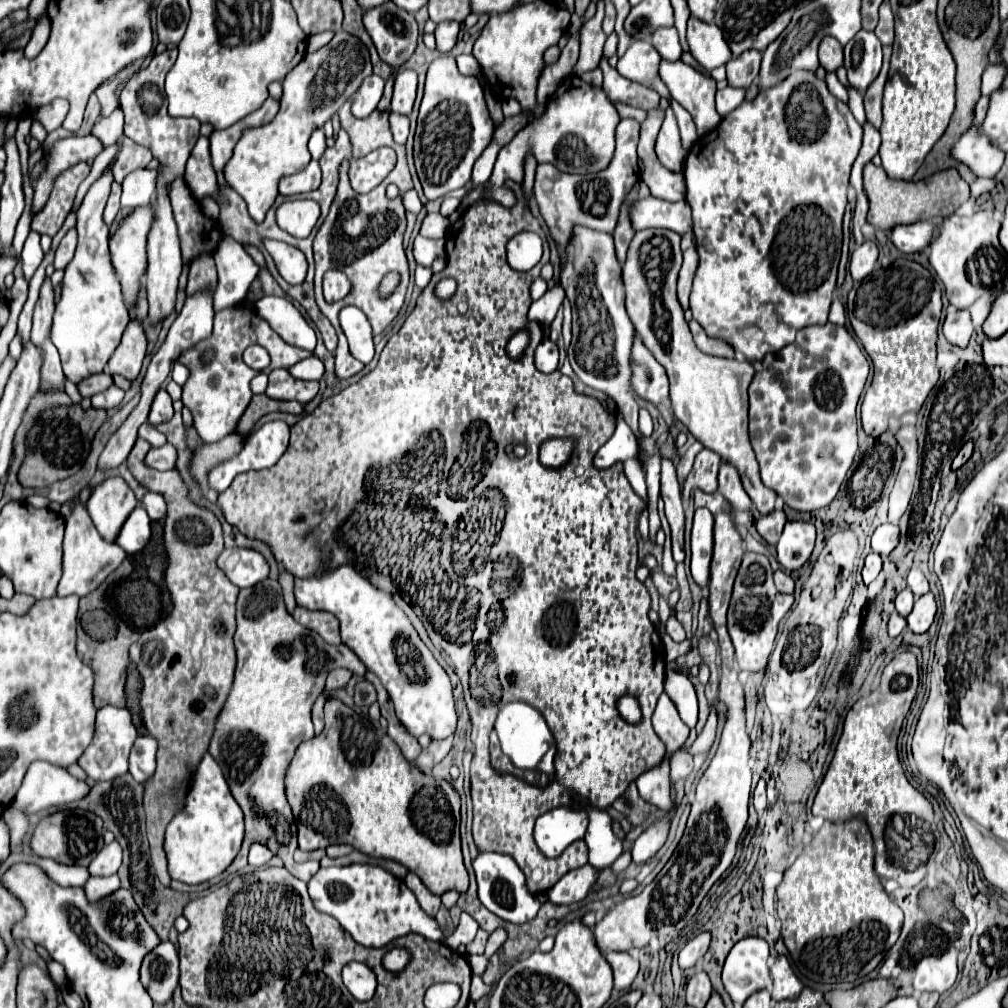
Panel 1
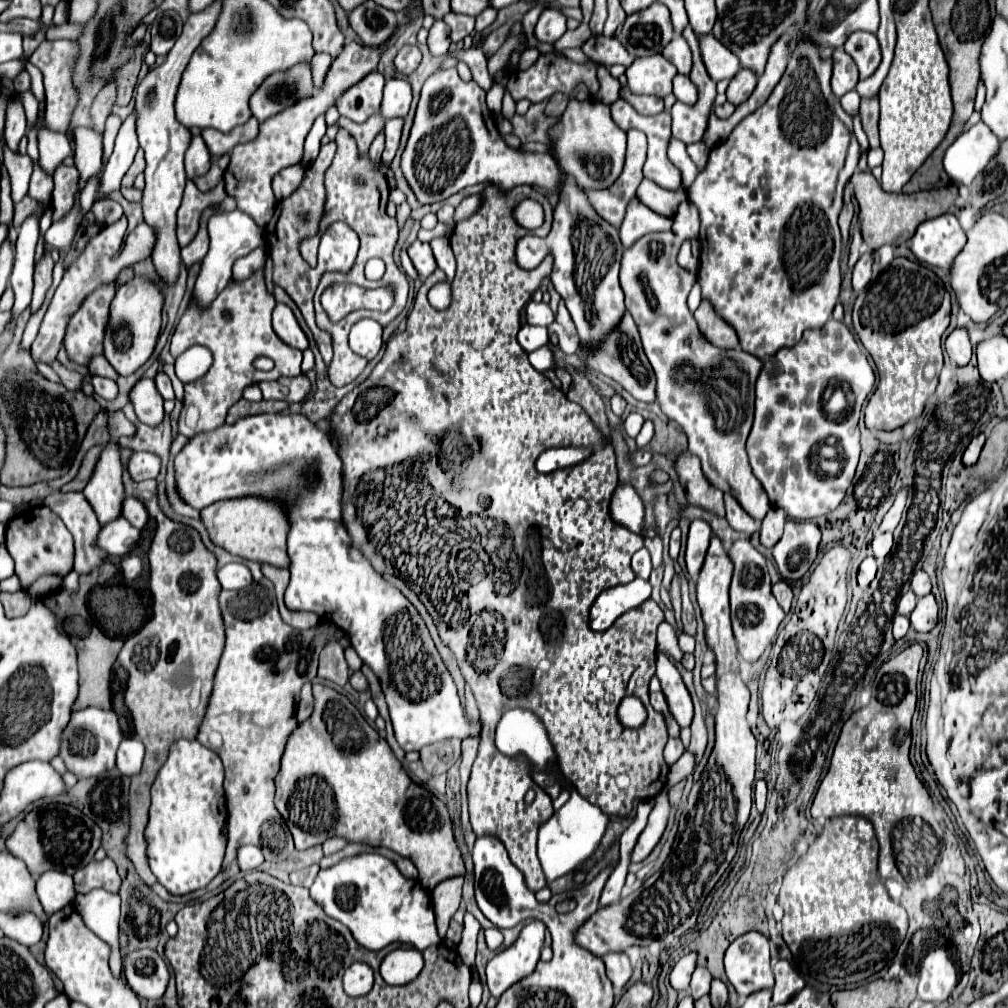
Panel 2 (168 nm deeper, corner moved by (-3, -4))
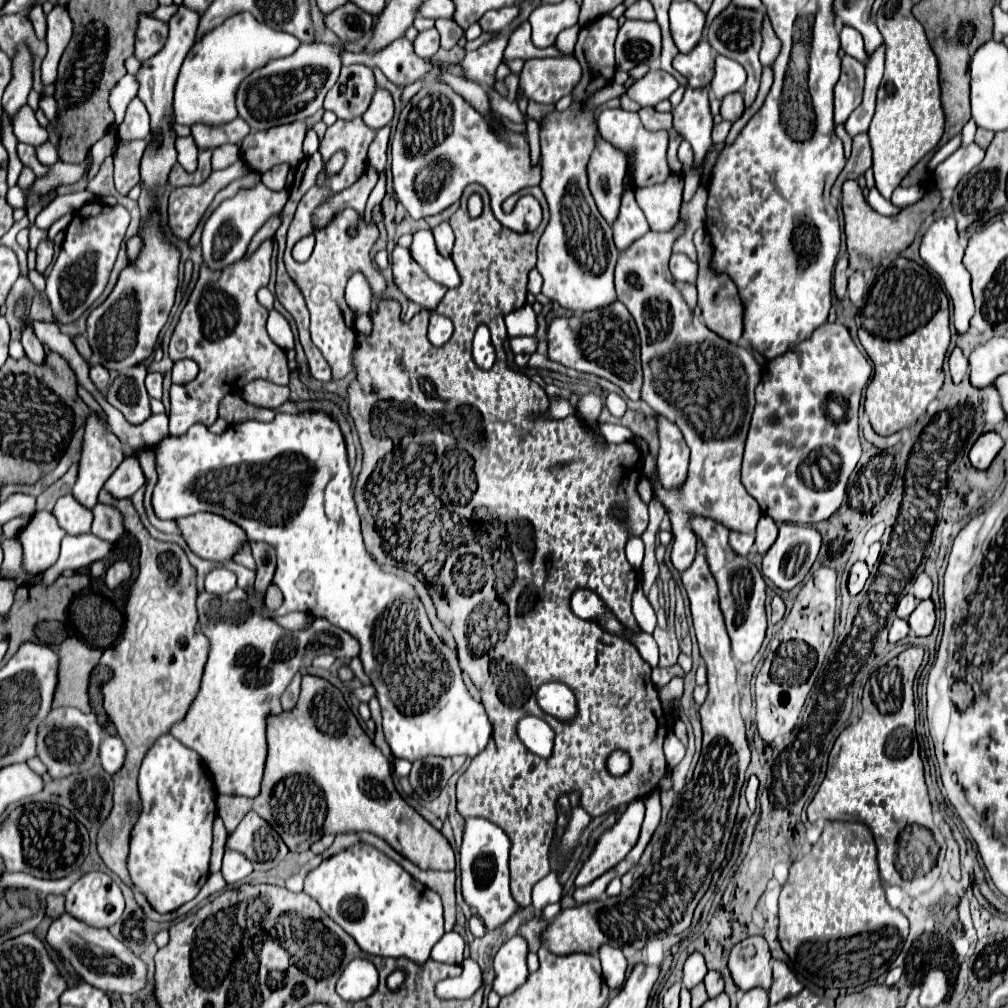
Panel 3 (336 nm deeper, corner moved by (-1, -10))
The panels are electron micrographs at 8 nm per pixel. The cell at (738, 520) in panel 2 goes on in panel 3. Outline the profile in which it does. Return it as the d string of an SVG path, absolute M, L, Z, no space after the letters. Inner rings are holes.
M730 532L730 546L736 554L740 554L742 558L748 556L750 548L754 544L754 536L752 534L740 534L740 532Z

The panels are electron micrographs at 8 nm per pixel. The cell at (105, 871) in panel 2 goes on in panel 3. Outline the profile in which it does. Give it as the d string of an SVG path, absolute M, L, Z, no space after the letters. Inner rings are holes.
M88 872L70 886L64 908L92 928L112 928L124 912L124 896L108 874Z

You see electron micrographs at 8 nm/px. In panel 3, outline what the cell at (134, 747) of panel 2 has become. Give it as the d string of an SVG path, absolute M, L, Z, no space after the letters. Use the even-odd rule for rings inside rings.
M108 736L102 740L100 744L100 766L108 772L114 774L120 770L120 766L124 764L124 744L120 738L116 736Z

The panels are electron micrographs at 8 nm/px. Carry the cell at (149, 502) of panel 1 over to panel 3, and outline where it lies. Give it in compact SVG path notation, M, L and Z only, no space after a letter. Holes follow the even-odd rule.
M98 504L96 508L92 508L94 520L92 520L92 534L108 540L108 542L116 542L122 534L124 534L124 526L122 526L122 514L114 508L114 506L106 506L106 504Z

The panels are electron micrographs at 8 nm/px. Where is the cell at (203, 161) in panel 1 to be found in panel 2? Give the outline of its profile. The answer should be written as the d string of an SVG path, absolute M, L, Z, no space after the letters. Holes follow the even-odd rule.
M194 136L186 152L186 174L188 180L194 180L210 170L210 152L202 142L202 136Z

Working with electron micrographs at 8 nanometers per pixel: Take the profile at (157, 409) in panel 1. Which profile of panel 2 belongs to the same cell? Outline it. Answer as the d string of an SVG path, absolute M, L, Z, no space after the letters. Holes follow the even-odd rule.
M142 378L130 392L136 416L148 426L158 426L164 420L164 398L160 396L156 382Z

